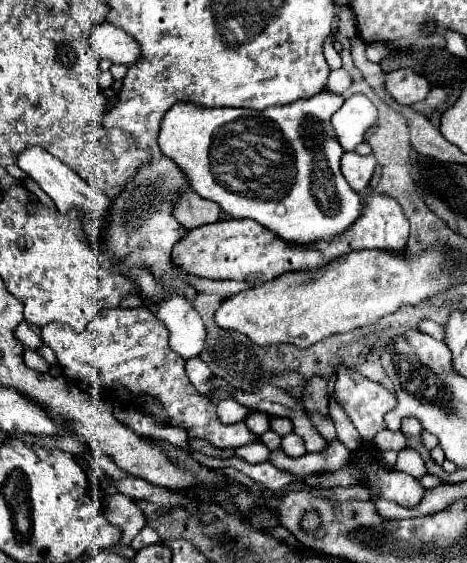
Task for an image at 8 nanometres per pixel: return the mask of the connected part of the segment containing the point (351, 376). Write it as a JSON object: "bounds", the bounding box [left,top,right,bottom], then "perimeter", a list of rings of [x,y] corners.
{"bounds":[335,369,397,439],"perimeter":[[[339,369],[337,373],[337,381],[335,381],[335,399],[337,403],[345,409],[345,413],[351,417],[353,425],[357,427],[359,435],[363,439],[373,439],[381,429],[385,429],[385,415],[395,409],[397,405],[397,397],[395,393],[391,393],[385,385],[369,381],[367,377],[363,377],[359,371],[355,369]]]}

